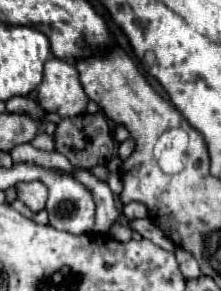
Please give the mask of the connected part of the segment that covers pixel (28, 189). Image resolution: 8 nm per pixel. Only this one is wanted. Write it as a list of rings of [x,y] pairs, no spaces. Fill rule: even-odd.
[[[20,182],[20,184],[16,184],[16,188],[18,188],[20,202],[24,202],[34,214],[44,210],[48,188],[42,182],[28,182],[28,184]]]

